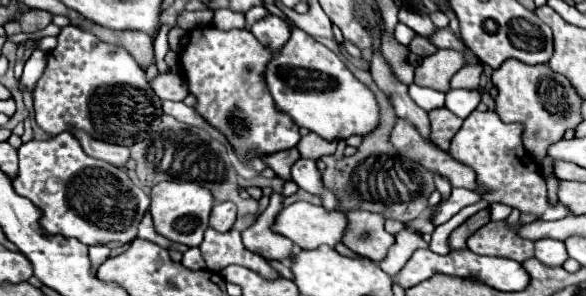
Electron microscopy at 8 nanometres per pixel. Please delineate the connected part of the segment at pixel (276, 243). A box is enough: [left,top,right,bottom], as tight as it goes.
[241,192,295,261]

